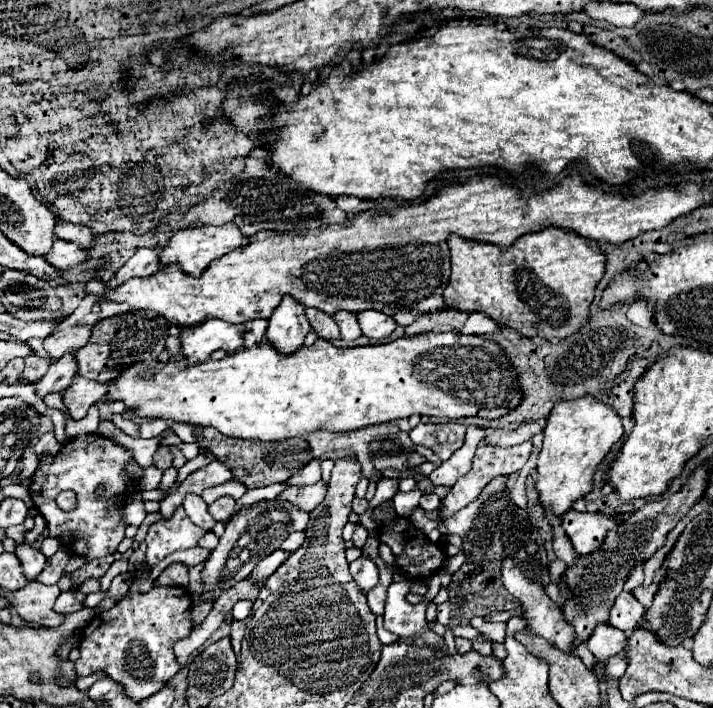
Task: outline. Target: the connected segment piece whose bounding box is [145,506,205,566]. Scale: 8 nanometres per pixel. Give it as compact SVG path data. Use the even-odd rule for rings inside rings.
M179 506L171 518L161 518L155 524L149 526L145 544L145 564L153 566L159 560L163 560L167 554L173 554L175 550L189 550L197 548L199 538L203 538L205 530L195 526L183 508Z

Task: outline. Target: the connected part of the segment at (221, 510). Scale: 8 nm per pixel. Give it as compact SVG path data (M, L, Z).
M223 496L213 504L209 504L209 514L221 522L227 522L233 516L233 512L235 512L235 500L231 496Z

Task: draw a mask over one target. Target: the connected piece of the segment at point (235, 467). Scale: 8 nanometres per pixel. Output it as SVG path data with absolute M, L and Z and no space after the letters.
M195 428L195 436L199 446L203 450L211 450L215 458L223 460L231 468L233 476L239 482L243 482L247 488L261 488L273 482L285 482L289 480L289 476L293 476L313 458L311 448L303 438L291 438L291 440L281 440L279 444L271 444L271 442L223 436L215 428Z

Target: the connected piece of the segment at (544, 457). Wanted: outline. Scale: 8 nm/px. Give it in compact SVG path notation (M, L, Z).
M585 394L575 400L557 402L547 416L543 430L543 448L537 462L537 492L543 506L551 506L557 516L567 512L571 504L591 492L593 472L597 464L605 458L615 442L623 436L621 416L605 402L597 400L593 394Z

